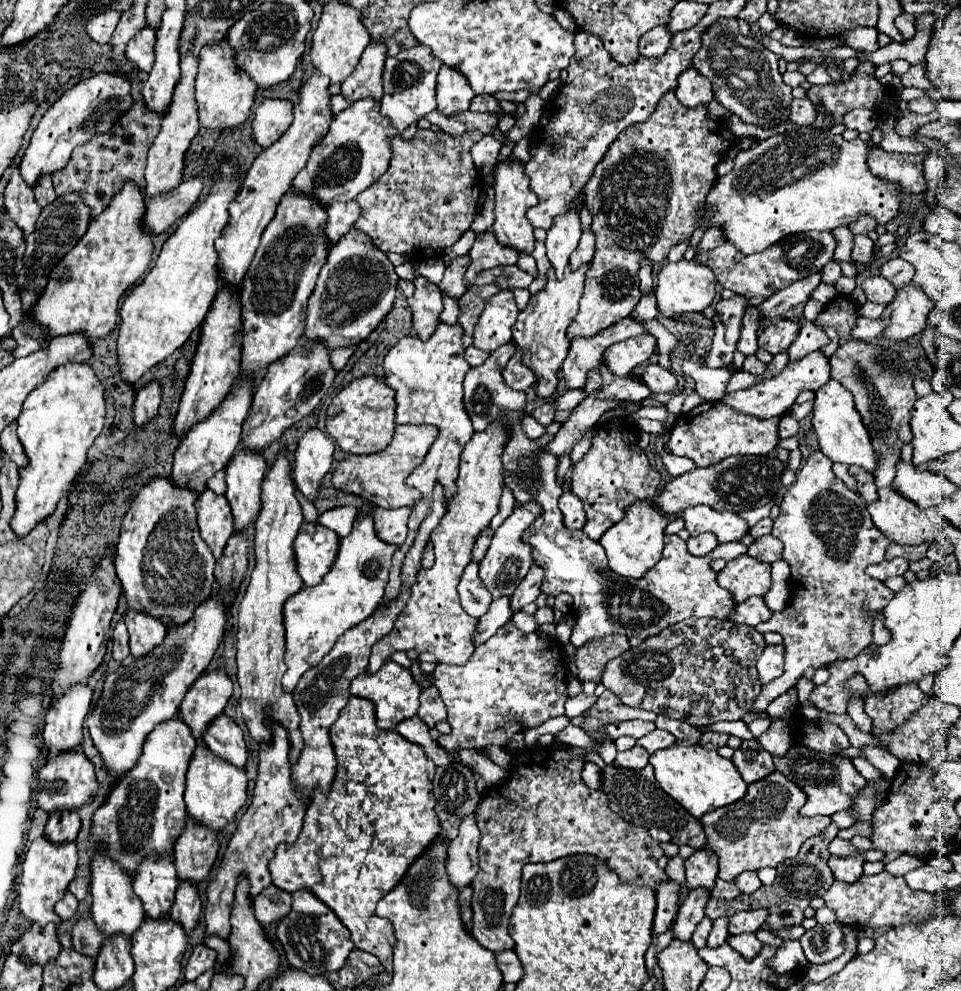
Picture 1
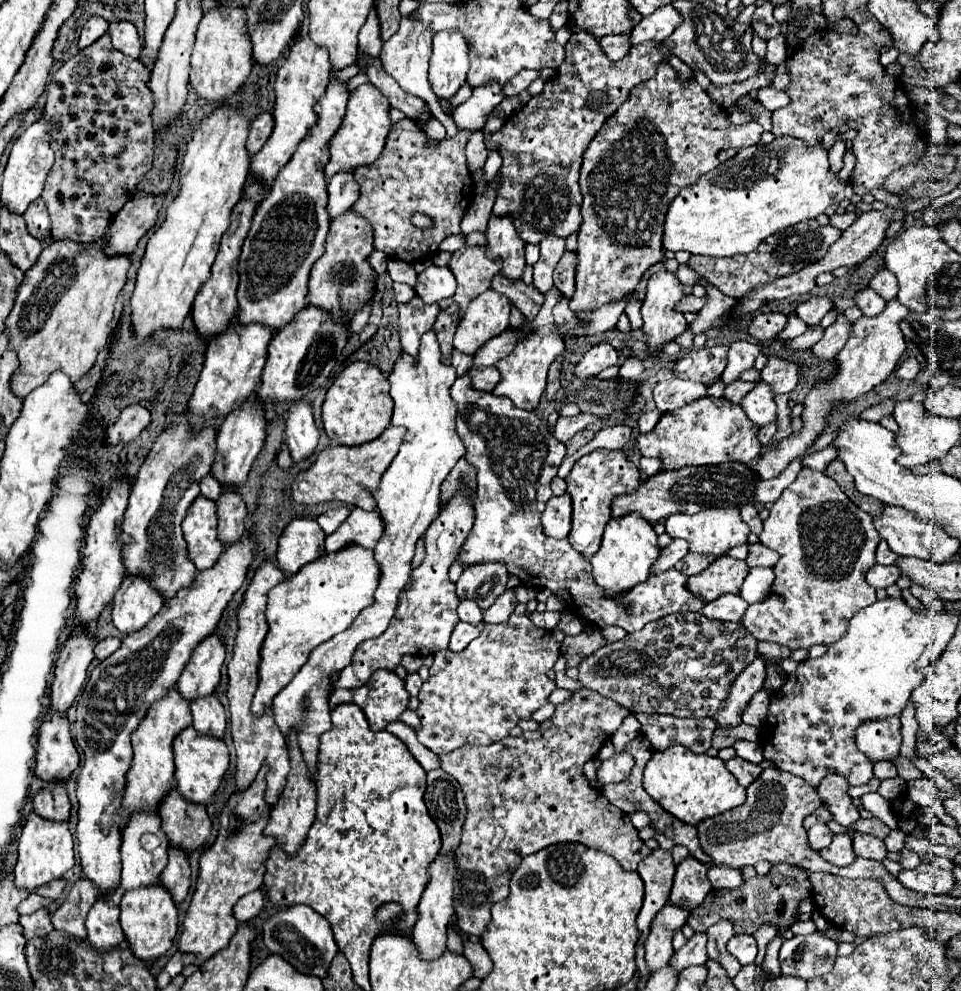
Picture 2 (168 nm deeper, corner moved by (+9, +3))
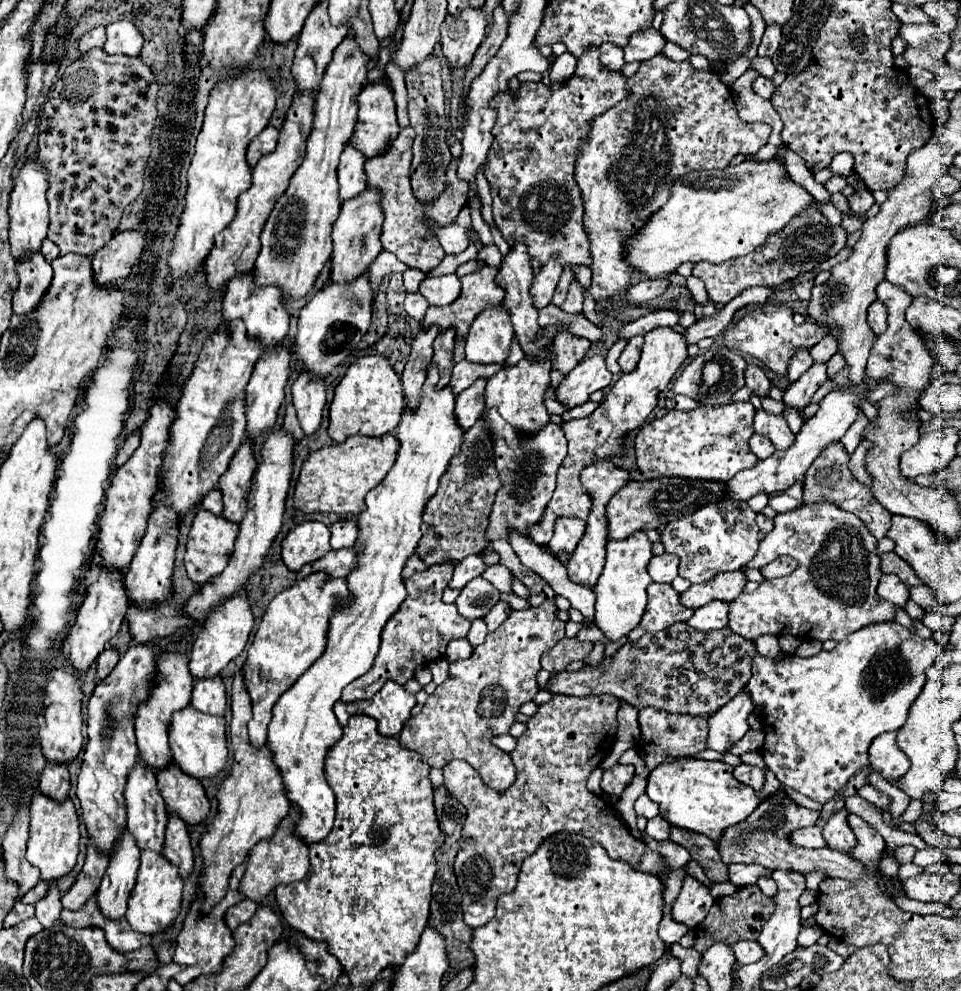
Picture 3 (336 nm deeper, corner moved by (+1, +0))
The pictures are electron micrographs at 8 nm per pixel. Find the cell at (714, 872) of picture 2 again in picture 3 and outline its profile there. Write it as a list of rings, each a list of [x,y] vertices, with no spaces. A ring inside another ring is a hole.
[[[730,864],[728,872],[730,872],[730,882],[738,888],[748,886],[748,884],[756,884],[758,876],[762,876],[762,874],[766,874],[766,876],[772,874],[770,870],[756,866],[756,864]]]

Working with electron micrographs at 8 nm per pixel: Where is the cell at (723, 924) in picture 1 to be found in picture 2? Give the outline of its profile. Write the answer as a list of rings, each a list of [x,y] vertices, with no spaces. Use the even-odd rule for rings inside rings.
[[[696,933],[692,939],[686,941],[682,949],[676,949],[670,957],[670,967],[684,969],[690,965],[706,965],[706,933]]]

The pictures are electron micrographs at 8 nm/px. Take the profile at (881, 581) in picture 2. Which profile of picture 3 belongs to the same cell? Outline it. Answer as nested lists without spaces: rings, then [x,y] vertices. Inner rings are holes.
[[[882,574],[878,584],[878,596],[904,608],[908,600],[908,588],[902,584],[902,580],[896,574]]]

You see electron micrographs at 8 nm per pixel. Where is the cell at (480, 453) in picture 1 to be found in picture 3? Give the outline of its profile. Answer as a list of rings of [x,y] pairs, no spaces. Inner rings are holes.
[[[442,560],[440,564],[432,564],[424,572],[416,572],[412,578],[406,580],[408,596],[400,606],[400,610],[384,626],[380,652],[376,654],[376,664],[372,664],[372,668],[364,676],[360,676],[360,680],[344,688],[342,692],[344,702],[372,698],[384,686],[386,680],[406,684],[414,676],[416,666],[442,658],[450,640],[464,638],[468,634],[470,620],[464,620],[464,616],[458,614],[456,604],[442,602],[442,590],[452,580],[452,572],[454,560]]]

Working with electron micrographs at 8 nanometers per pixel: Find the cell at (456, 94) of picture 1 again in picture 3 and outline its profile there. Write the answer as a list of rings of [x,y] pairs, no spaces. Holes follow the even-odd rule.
[[[480,8],[464,10],[456,16],[448,14],[442,28],[440,46],[448,60],[448,68],[468,68],[474,52],[484,40],[486,18]]]

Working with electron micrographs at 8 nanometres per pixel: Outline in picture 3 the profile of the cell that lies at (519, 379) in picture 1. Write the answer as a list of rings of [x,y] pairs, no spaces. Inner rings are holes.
[[[476,380],[472,388],[466,388],[456,396],[456,420],[462,428],[472,428],[480,414],[484,412],[484,388],[488,380]]]

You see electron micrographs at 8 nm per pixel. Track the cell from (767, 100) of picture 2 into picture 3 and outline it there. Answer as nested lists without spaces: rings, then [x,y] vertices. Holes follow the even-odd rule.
[[[760,76],[760,78],[754,82],[754,92],[758,92],[762,98],[768,98],[768,100],[770,100],[770,96],[774,94],[774,90],[776,90],[776,86],[774,86],[774,82],[772,82],[770,78]]]

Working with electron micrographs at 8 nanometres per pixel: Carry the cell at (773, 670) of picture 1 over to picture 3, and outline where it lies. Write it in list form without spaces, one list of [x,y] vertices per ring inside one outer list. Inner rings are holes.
[[[748,690],[736,694],[724,708],[714,712],[708,720],[708,748],[726,752],[734,742],[738,742],[748,730],[748,716],[752,714],[754,704],[748,696]]]

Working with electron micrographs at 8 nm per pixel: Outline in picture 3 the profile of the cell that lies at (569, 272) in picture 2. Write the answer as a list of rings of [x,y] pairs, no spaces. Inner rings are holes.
[[[572,280],[570,284],[570,290],[568,290],[568,296],[566,296],[566,302],[560,306],[564,312],[570,312],[570,314],[580,314],[582,312],[582,306],[584,306],[584,294],[582,294],[582,286],[578,280]]]

